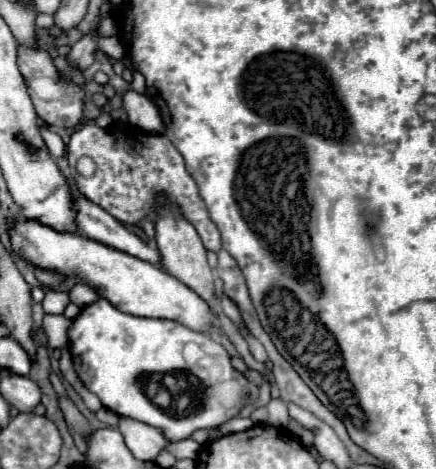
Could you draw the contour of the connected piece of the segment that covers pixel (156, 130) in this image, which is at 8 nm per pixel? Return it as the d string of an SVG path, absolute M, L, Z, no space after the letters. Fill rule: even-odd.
M129 90L123 96L123 108L133 126L137 126L149 134L161 134L165 130L165 124L161 120L157 106L147 96Z

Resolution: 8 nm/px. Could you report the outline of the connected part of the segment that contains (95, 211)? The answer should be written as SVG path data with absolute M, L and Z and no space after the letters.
M75 198L73 208L77 210L77 226L83 234L87 234L87 238L151 264L161 262L161 254L157 248L143 242L101 206L89 202L87 198Z

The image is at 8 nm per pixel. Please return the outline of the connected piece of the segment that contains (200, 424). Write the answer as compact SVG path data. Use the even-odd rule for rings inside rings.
M105 298L85 306L73 320L73 326L69 328L69 350L77 376L99 396L105 408L119 416L155 426L169 442L185 440L201 428L217 428L235 418L241 408L251 402L247 388L243 388L247 386L247 378L231 366L231 358L221 344L173 320L125 314ZM175 370L197 376L205 386L203 406L183 418L173 418L155 406L141 384L145 374L167 374Z

